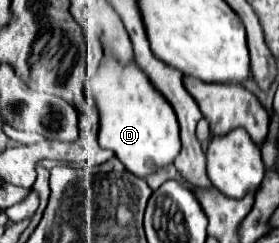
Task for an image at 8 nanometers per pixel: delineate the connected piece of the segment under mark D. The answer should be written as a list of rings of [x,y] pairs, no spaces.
[[[103,50],[97,72],[87,80],[87,96],[95,100],[99,112],[99,146],[113,150],[125,168],[147,178],[157,168],[163,168],[175,160],[181,150],[179,124],[171,104],[149,82],[147,74],[133,62],[117,62]]]

